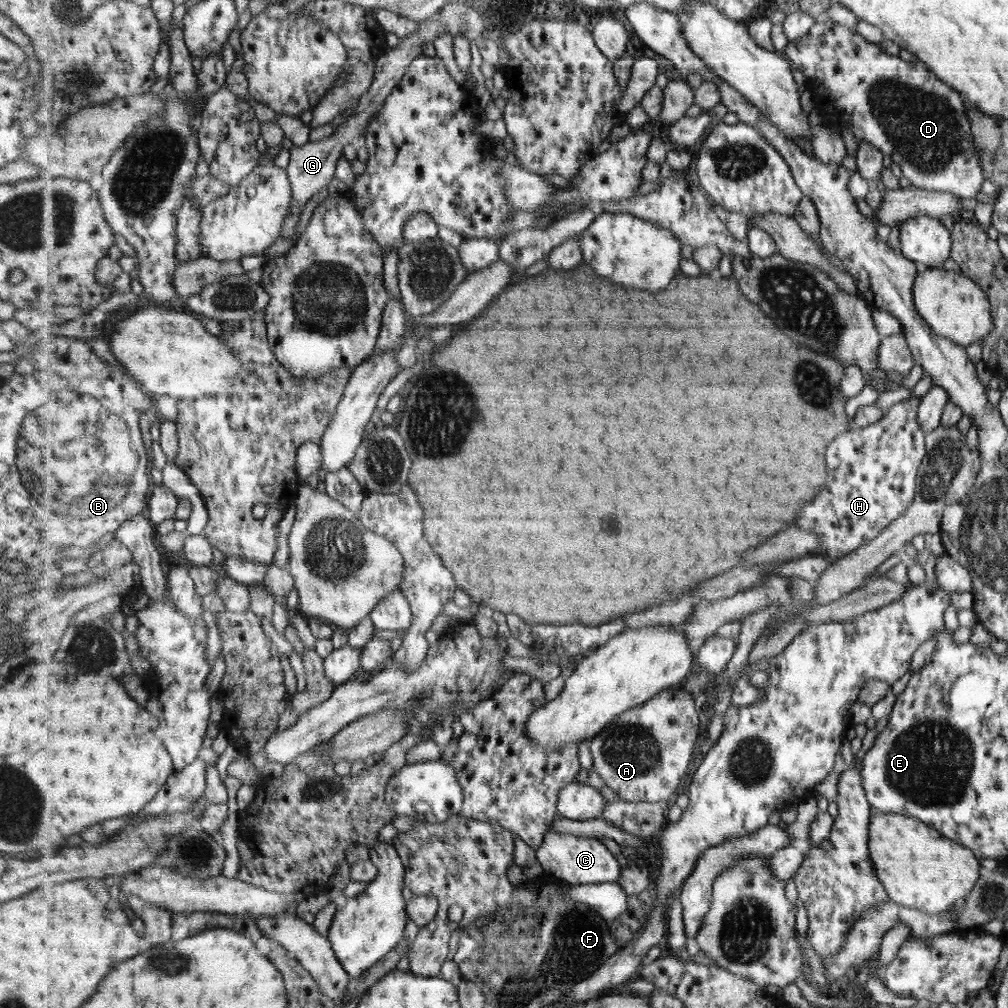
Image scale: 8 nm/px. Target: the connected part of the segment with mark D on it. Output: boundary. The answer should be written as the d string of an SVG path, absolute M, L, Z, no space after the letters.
M825 17L805 36L789 42L783 52L793 67L808 79L818 104L826 102L839 112L844 124L852 126L856 142L869 140L874 144L885 155L886 161L899 166L911 187L951 193L961 199L973 198L985 175L973 145L969 117L963 112L961 95L938 78L935 78L935 84L925 84L927 67L923 62L903 62L898 56L889 56L883 51L879 43L870 43L855 29Z

